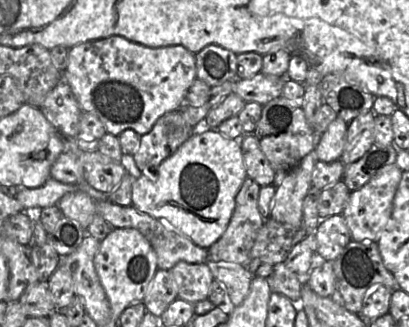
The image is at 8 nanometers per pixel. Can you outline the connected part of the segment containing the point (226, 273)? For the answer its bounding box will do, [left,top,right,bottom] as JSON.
[213,262,253,307]

